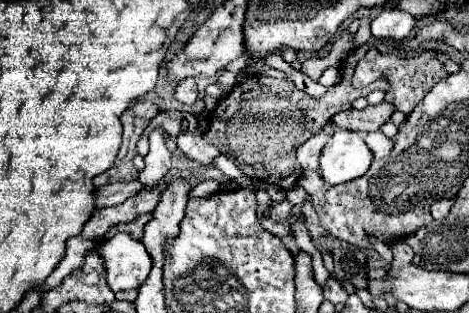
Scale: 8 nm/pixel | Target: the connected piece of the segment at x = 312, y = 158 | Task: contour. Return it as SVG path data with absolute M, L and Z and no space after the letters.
M321 131L297 149L297 163L301 165L301 169L313 169L313 171L319 169L319 155L321 155L327 141L329 141L329 135Z

